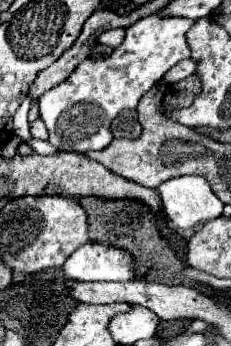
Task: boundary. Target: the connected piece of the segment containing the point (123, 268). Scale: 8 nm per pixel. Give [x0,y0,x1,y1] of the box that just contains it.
[63,242,137,282]

